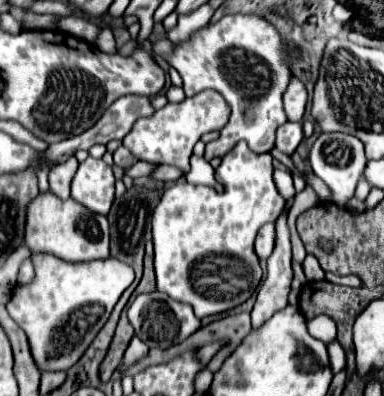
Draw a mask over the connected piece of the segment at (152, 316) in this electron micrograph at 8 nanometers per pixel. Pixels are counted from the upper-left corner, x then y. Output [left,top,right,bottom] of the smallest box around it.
[128,292,202,348]

